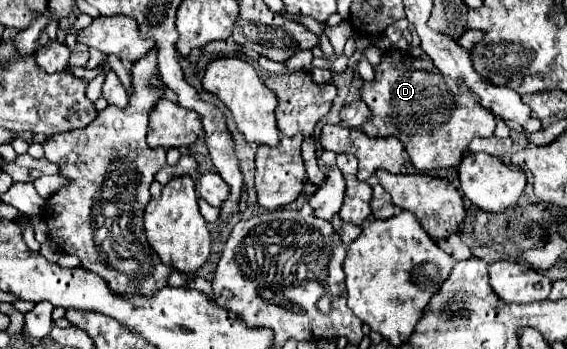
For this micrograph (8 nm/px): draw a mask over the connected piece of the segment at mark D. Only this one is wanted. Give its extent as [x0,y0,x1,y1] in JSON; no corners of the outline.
[361,49,495,171]

